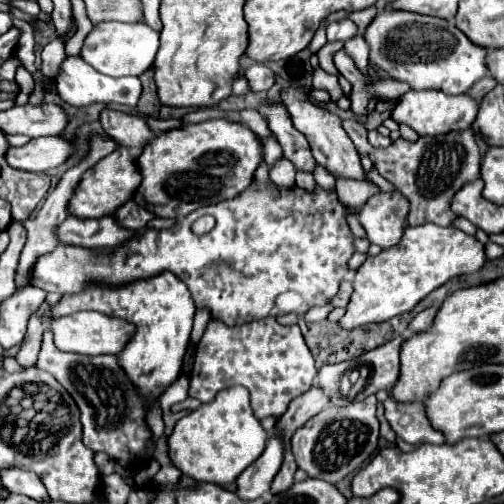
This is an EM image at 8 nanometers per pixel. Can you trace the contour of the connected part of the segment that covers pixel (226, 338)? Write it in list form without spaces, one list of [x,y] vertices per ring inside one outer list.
[[[266,317],[246,325],[228,327],[210,319],[204,337],[196,345],[194,367],[190,375],[190,397],[210,403],[220,389],[242,385],[250,391],[254,415],[282,415],[290,401],[314,385],[314,357],[300,333],[298,325],[284,327],[276,319]]]

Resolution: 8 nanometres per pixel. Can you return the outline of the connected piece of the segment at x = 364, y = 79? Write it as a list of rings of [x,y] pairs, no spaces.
[[[344,51],[334,53],[334,65],[338,67],[340,75],[346,77],[352,83],[352,111],[354,113],[366,113],[366,105],[370,99],[376,101],[386,101],[386,99],[400,99],[410,87],[402,81],[396,81],[392,77],[374,77],[374,75],[364,75],[356,63],[352,61],[350,55]]]

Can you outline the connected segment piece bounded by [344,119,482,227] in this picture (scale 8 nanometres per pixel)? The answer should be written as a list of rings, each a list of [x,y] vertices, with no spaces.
[[[346,119],[344,129],[350,135],[352,143],[356,145],[358,153],[364,153],[372,159],[378,173],[388,179],[400,193],[404,193],[410,201],[410,215],[408,225],[424,225],[434,223],[440,227],[450,227],[452,219],[456,217],[450,211],[452,195],[466,183],[480,177],[480,151],[474,141],[472,129],[444,133],[436,137],[420,137],[418,141],[396,139],[388,149],[376,149],[368,143],[366,127],[356,119]]]

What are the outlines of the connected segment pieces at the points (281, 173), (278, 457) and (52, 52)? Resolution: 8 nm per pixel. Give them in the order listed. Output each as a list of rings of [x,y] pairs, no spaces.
[[[282,157],[278,159],[272,167],[270,167],[270,179],[276,183],[276,185],[292,185],[294,183],[294,175],[296,175],[296,167],[290,159]]]
[[[272,435],[264,453],[236,479],[238,497],[242,499],[258,499],[268,495],[270,483],[274,475],[280,471],[284,461],[284,439],[280,435]]]
[[[54,39],[54,41],[50,41],[50,43],[42,49],[42,67],[40,67],[40,71],[42,71],[46,77],[54,79],[54,77],[60,73],[60,67],[62,67],[64,59],[66,59],[64,43],[62,43],[60,39]]]

